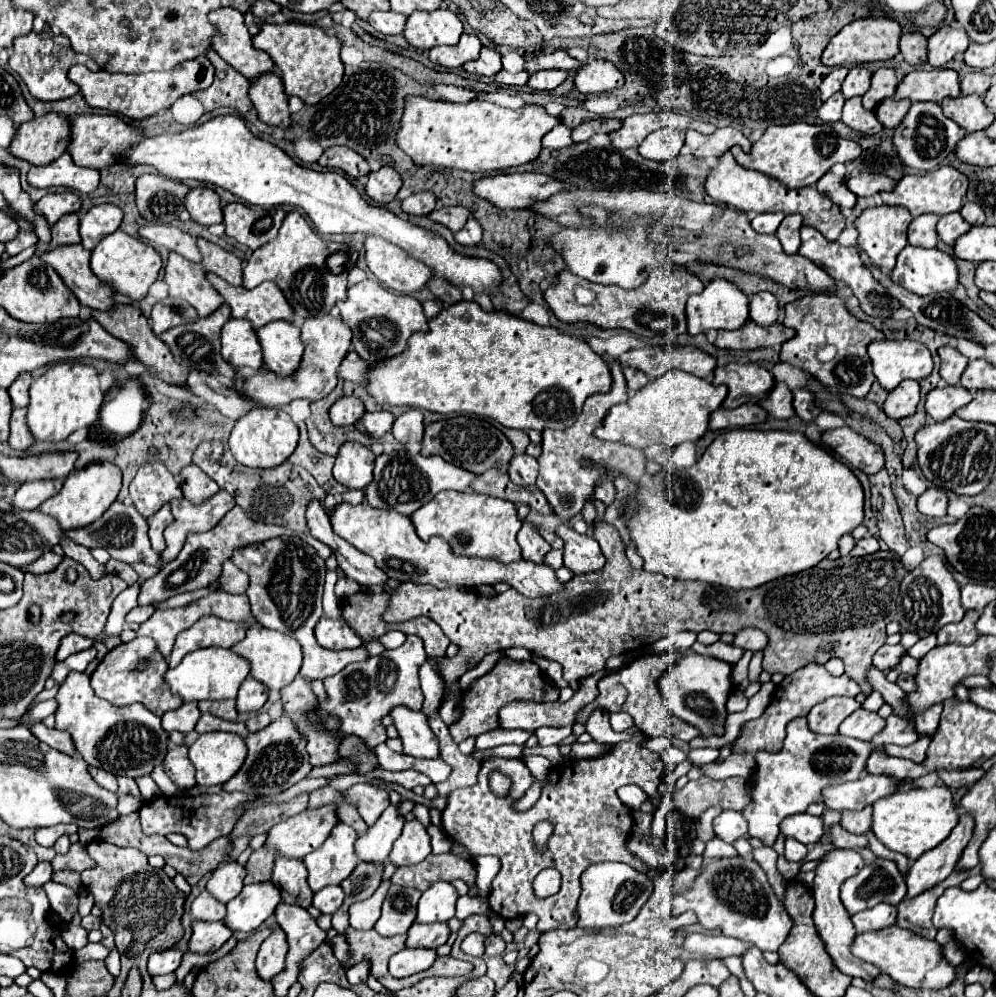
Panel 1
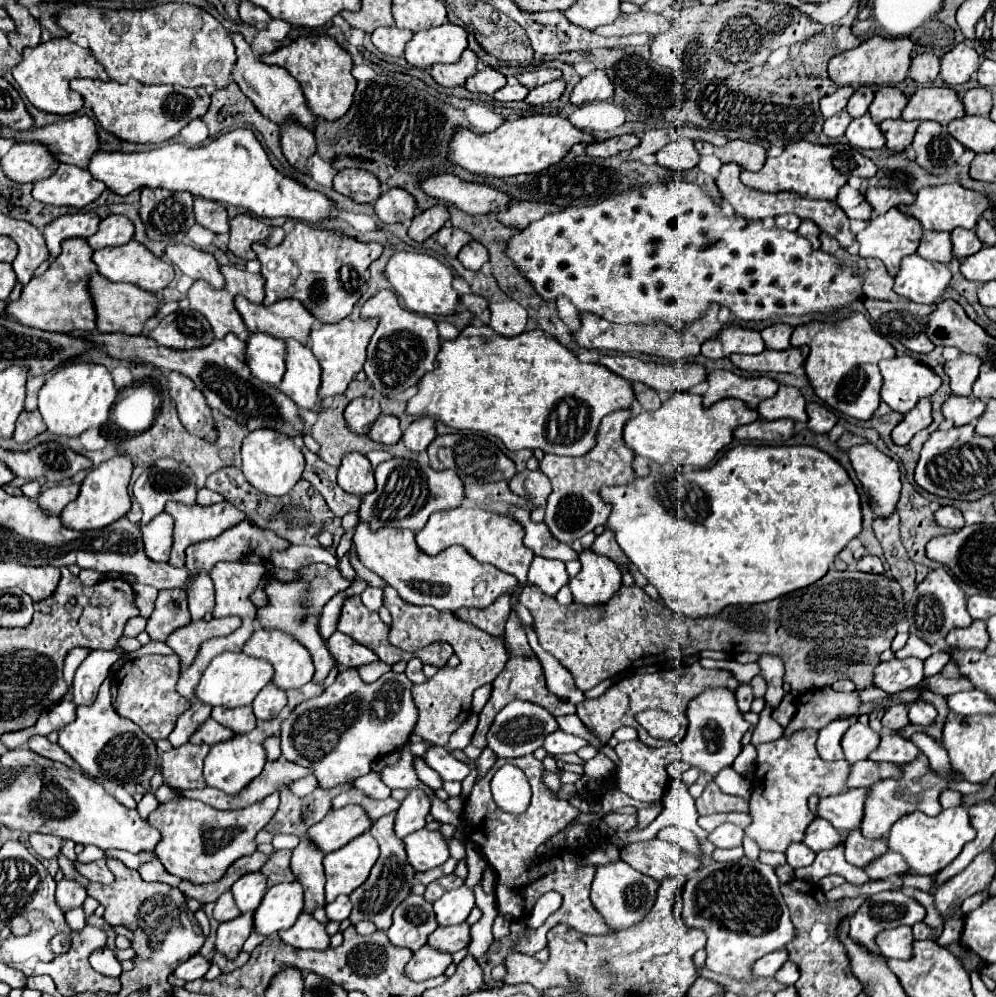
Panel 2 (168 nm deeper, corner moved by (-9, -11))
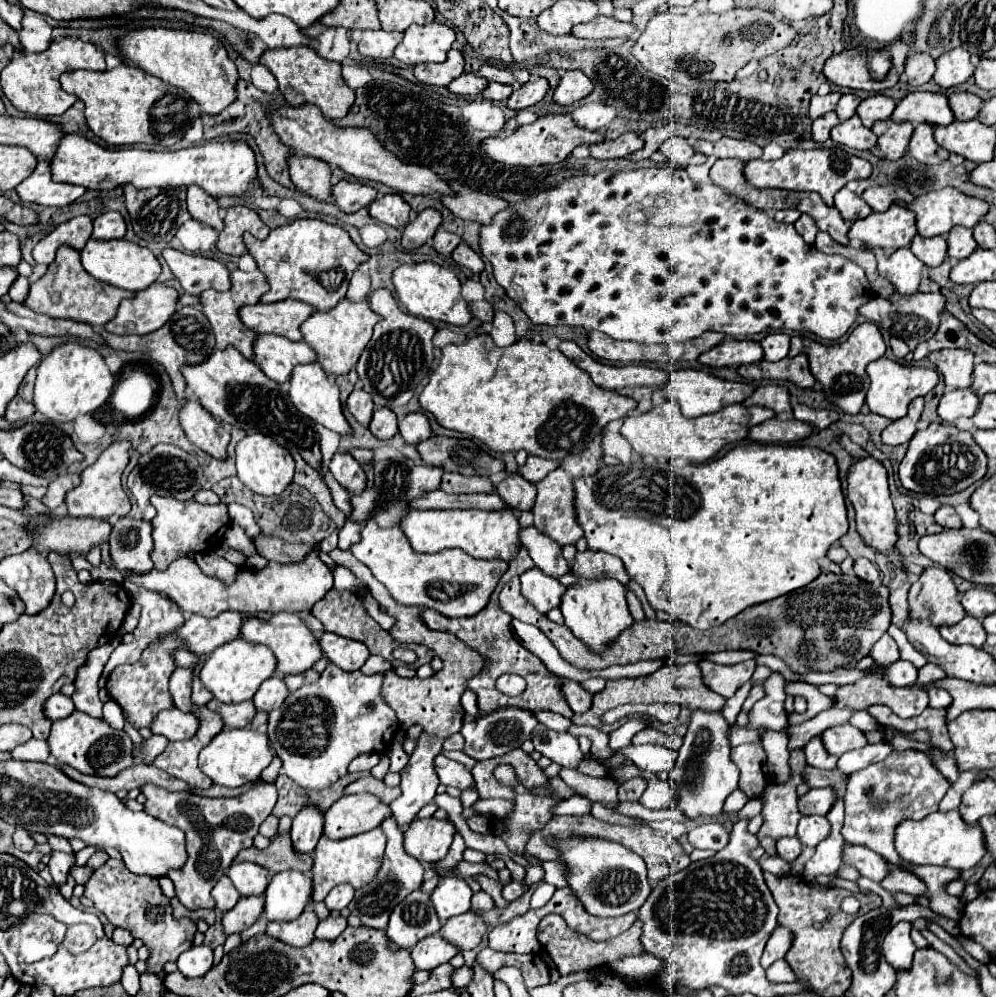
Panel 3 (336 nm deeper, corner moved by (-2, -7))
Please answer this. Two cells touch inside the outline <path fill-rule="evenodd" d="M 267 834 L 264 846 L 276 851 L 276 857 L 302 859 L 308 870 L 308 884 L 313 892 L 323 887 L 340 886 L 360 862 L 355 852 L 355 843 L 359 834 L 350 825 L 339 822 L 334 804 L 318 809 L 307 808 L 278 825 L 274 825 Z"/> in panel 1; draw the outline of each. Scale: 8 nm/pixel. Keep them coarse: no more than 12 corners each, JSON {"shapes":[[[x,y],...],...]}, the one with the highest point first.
{"shapes":[[[334,804],[307,808],[267,834],[276,857],[303,859],[327,840]],[[338,822],[302,860],[313,892],[340,886],[360,862],[359,834]]]}

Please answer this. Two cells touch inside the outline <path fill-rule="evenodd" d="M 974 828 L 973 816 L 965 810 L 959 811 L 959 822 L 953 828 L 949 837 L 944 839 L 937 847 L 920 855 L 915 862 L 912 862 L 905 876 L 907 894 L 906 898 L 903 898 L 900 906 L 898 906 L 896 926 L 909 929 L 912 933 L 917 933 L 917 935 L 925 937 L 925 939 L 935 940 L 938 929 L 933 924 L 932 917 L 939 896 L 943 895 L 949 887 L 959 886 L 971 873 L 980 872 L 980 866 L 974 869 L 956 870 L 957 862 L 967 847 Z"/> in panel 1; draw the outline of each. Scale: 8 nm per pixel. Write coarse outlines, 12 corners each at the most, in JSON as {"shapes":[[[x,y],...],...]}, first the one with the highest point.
{"shapes":[[[965,810],[947,839],[912,862],[906,898],[947,879],[975,821]],[[974,869],[953,870],[947,879],[916,897],[903,898],[896,926],[935,940],[936,901]]]}

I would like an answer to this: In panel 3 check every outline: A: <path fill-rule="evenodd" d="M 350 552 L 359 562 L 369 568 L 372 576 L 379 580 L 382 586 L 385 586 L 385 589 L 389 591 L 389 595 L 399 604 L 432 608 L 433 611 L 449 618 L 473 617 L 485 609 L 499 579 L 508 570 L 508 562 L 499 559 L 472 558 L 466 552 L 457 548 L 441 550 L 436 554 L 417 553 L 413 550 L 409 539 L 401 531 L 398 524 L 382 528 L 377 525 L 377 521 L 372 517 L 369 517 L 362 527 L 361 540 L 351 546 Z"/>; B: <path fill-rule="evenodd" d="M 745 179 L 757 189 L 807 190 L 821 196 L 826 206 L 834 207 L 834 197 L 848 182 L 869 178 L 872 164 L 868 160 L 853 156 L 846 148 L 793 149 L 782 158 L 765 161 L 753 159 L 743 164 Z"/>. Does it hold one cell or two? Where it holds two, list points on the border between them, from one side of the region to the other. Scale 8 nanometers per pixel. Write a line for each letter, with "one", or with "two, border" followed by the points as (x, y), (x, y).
A: one
B: one

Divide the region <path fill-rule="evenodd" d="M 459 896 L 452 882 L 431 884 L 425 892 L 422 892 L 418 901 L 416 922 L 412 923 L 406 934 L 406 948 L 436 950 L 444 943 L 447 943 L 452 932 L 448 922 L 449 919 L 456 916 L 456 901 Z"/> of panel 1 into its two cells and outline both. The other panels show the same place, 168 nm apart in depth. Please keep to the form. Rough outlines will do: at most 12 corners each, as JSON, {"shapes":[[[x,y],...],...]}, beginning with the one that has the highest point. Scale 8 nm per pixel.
{"shapes":[[[452,882],[420,894],[416,922],[449,922],[459,896]],[[414,922],[406,948],[436,950],[447,943],[448,922]]]}

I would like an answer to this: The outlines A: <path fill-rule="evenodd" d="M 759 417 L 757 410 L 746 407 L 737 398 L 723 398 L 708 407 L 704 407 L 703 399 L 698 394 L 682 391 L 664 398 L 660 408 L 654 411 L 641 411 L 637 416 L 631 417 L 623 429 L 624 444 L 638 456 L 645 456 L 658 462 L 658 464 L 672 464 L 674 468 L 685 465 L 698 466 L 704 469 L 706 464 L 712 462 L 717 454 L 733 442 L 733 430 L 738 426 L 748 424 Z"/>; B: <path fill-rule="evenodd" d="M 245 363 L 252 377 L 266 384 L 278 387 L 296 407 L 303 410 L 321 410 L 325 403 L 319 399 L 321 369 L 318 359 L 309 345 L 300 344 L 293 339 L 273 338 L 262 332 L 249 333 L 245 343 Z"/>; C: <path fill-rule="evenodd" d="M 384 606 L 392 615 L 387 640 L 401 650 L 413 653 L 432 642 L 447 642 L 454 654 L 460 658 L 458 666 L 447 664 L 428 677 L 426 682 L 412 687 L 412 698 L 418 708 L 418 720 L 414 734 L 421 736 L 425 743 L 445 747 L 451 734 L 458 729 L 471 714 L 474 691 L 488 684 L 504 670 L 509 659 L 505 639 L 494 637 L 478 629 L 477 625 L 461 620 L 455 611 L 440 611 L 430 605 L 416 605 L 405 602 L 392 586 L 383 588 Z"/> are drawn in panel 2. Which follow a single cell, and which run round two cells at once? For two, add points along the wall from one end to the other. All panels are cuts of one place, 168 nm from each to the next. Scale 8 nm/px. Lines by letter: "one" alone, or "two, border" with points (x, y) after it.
A: one
B: two, border (284, 340), (284, 371), (278, 386)
C: one

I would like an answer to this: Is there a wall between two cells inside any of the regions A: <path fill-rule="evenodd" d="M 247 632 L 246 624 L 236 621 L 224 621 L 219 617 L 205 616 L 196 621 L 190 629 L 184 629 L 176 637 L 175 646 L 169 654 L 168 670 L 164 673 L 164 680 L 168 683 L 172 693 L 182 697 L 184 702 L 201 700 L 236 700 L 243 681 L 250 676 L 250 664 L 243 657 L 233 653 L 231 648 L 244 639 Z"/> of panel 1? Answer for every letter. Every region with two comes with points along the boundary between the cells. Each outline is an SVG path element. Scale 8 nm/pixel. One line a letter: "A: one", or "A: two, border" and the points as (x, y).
A: two, border (230, 648), (215, 645), (198, 648), (188, 652), (179, 662), (168, 668)

